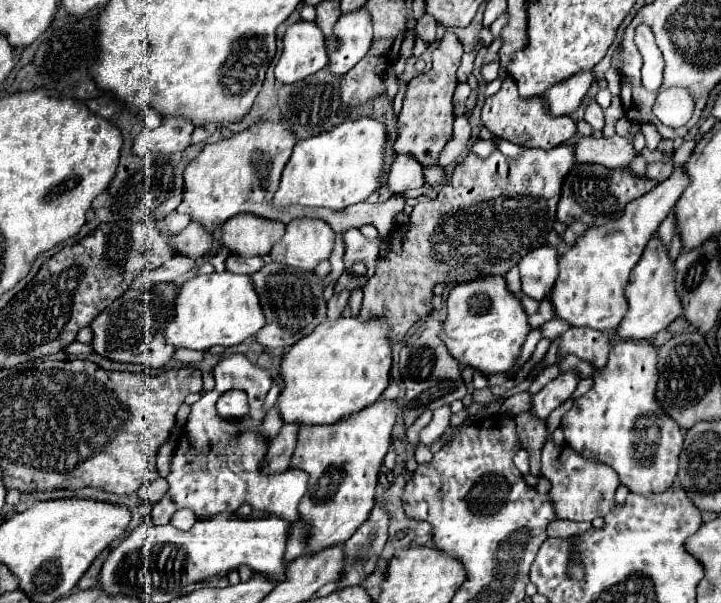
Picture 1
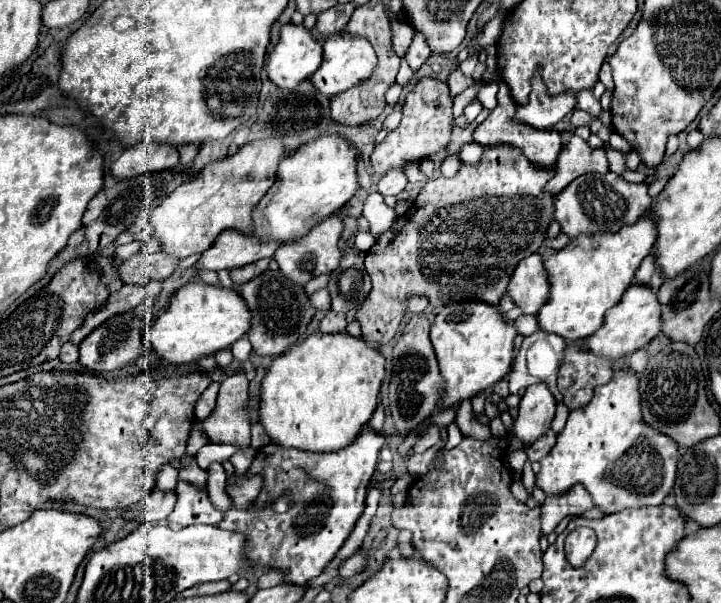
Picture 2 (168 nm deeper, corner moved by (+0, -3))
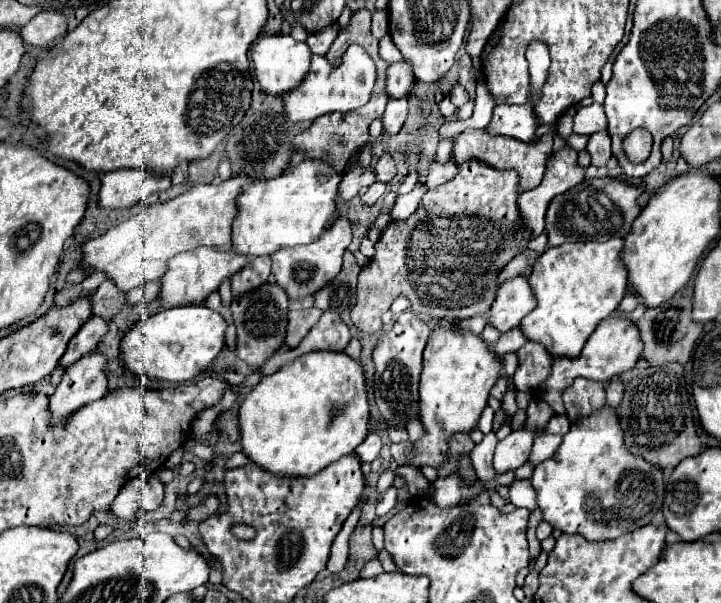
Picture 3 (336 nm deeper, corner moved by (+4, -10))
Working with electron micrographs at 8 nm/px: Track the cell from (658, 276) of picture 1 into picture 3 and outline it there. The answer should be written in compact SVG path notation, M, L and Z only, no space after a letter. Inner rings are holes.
M611 314L609 318L605 318L595 332L589 336L589 340L585 342L579 358L555 358L551 364L551 374L549 378L535 390L535 398L547 402L555 414L565 414L565 406L561 400L561 394L567 386L571 386L571 382L575 378L587 378L587 380L595 380L595 382L609 382L615 376L631 370L637 360L641 358L643 352L643 342L639 340L639 330L637 326L629 320L629 318L621 318L617 314Z

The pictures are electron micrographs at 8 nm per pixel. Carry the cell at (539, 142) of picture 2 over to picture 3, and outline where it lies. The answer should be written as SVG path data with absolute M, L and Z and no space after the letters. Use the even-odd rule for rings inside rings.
M465 130L459 136L455 136L453 140L453 162L455 164L463 164L467 160L479 160L489 164L491 168L499 168L499 170L515 170L519 174L519 192L531 190L535 186L539 186L543 172L545 172L545 164L549 160L553 152L553 132L543 134L539 140L535 142L519 142L515 138L507 138L507 136L491 136L483 130Z

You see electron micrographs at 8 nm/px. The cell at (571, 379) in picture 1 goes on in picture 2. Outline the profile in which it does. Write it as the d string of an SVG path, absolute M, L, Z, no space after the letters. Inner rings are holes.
M535 383L527 387L519 403L519 415L513 423L513 433L523 443L537 441L545 431L549 431L551 421L555 417L555 405L557 401L549 385Z

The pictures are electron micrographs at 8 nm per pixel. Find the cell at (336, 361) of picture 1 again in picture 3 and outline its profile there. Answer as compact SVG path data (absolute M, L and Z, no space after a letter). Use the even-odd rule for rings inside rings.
M311 352L285 364L275 374L263 376L239 408L239 432L243 454L261 470L281 478L313 476L341 456L351 454L367 436L369 404L361 364L345 352Z

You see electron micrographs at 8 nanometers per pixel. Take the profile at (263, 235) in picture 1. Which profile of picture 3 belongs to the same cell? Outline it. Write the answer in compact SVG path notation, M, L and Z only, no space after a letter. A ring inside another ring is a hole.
M195 248L187 254L177 254L167 262L167 270L161 278L161 292L159 302L161 308L175 308L175 306L191 306L191 304L203 304L211 292L219 288L219 284L225 278L231 278L235 272L239 272L245 264L249 264L251 258L237 254L237 252L223 252L215 248Z

